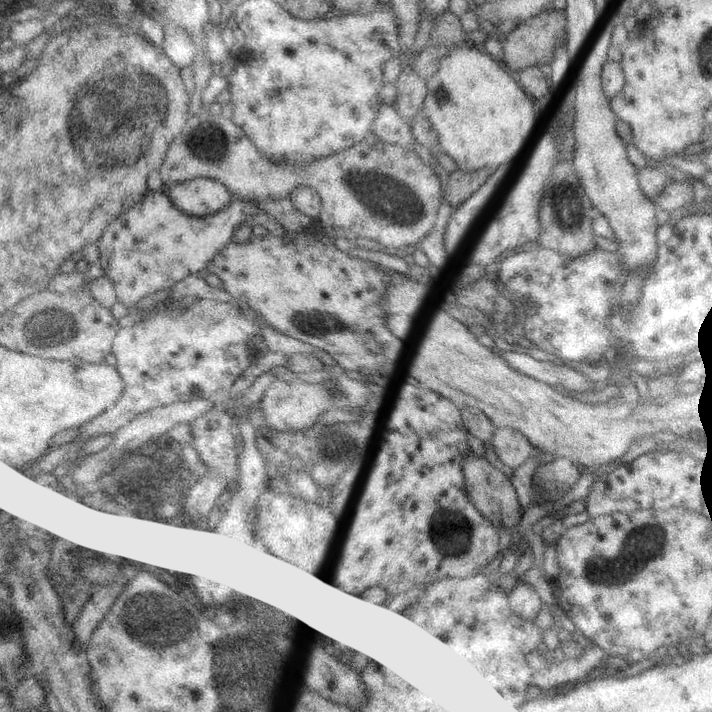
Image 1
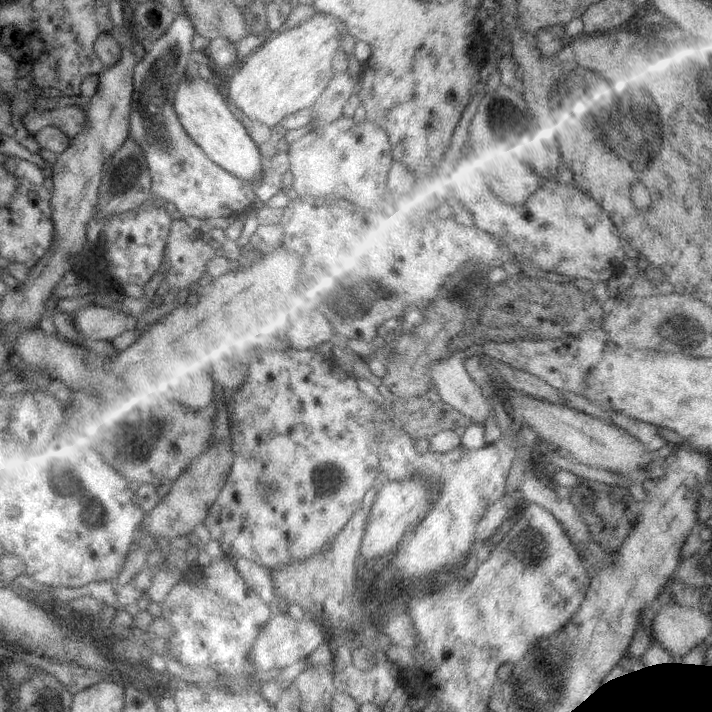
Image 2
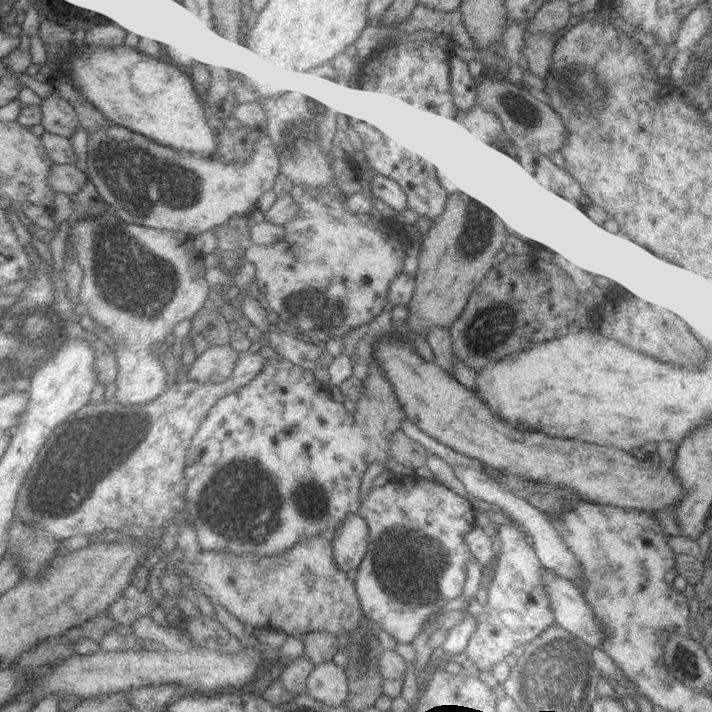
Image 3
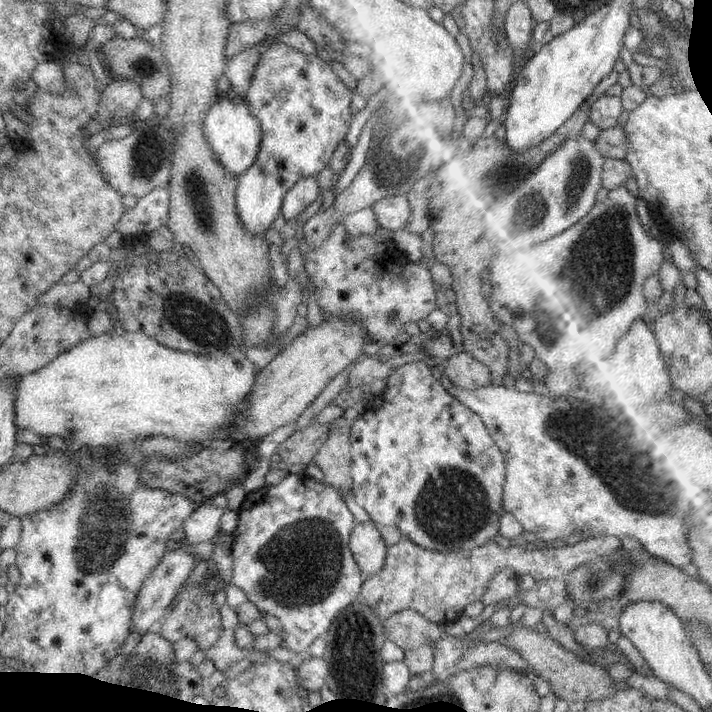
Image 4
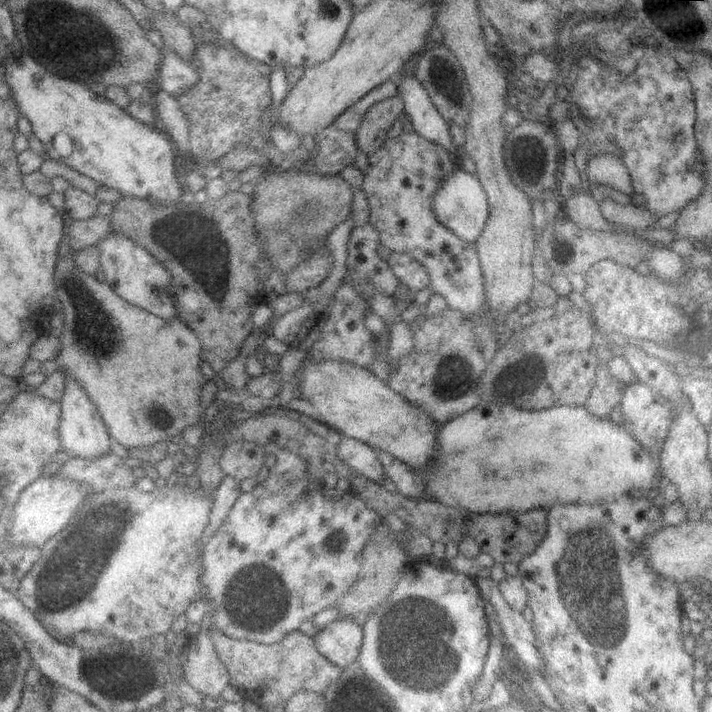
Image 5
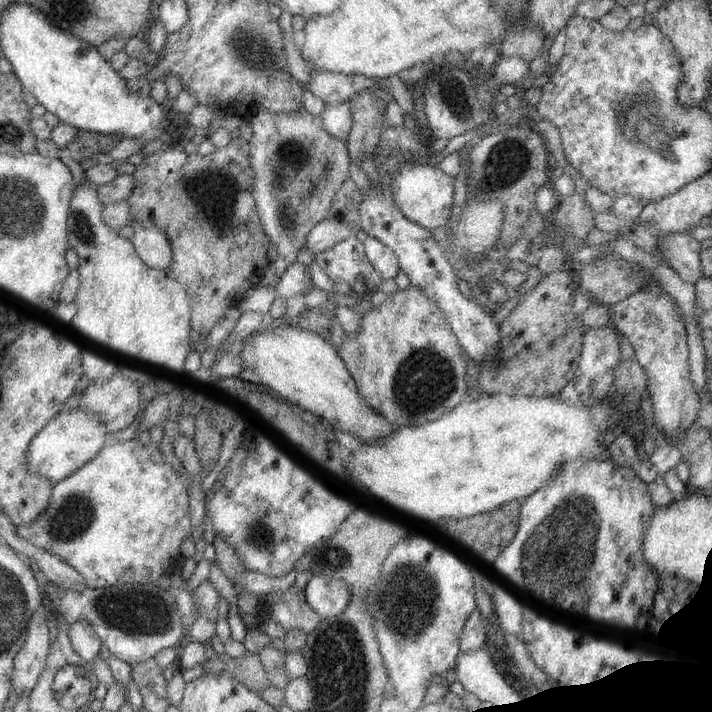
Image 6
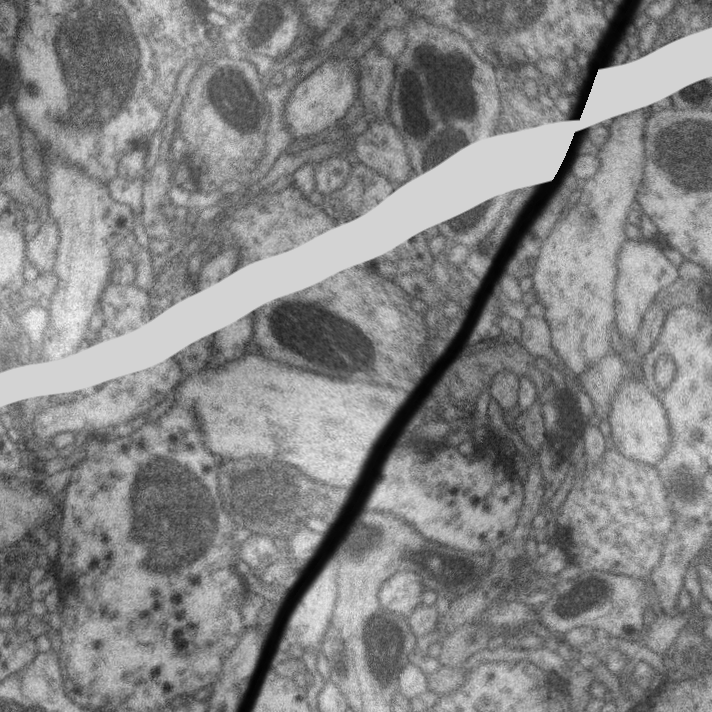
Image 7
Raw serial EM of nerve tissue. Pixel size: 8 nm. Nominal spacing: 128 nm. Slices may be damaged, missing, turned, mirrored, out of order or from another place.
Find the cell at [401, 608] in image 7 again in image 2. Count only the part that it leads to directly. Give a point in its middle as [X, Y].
[393, 510]

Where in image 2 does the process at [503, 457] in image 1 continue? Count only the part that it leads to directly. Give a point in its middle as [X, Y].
[188, 384]

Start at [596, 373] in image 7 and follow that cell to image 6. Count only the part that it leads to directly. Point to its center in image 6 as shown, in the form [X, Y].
[119, 403]

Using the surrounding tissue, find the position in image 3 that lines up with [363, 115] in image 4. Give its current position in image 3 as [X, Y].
[343, 123]

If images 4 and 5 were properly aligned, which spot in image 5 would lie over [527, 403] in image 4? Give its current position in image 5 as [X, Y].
[176, 491]

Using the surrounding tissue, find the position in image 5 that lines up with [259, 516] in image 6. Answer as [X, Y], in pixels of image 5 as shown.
[259, 581]

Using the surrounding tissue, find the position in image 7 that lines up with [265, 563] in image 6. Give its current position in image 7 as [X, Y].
[471, 559]

